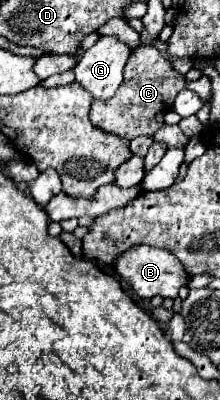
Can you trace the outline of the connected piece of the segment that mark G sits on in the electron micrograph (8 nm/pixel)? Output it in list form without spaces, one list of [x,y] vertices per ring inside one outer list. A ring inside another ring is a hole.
[[[100,36],[98,42],[86,50],[74,68],[76,80],[96,98],[106,100],[122,84],[122,70],[130,56],[130,46],[116,36]]]

